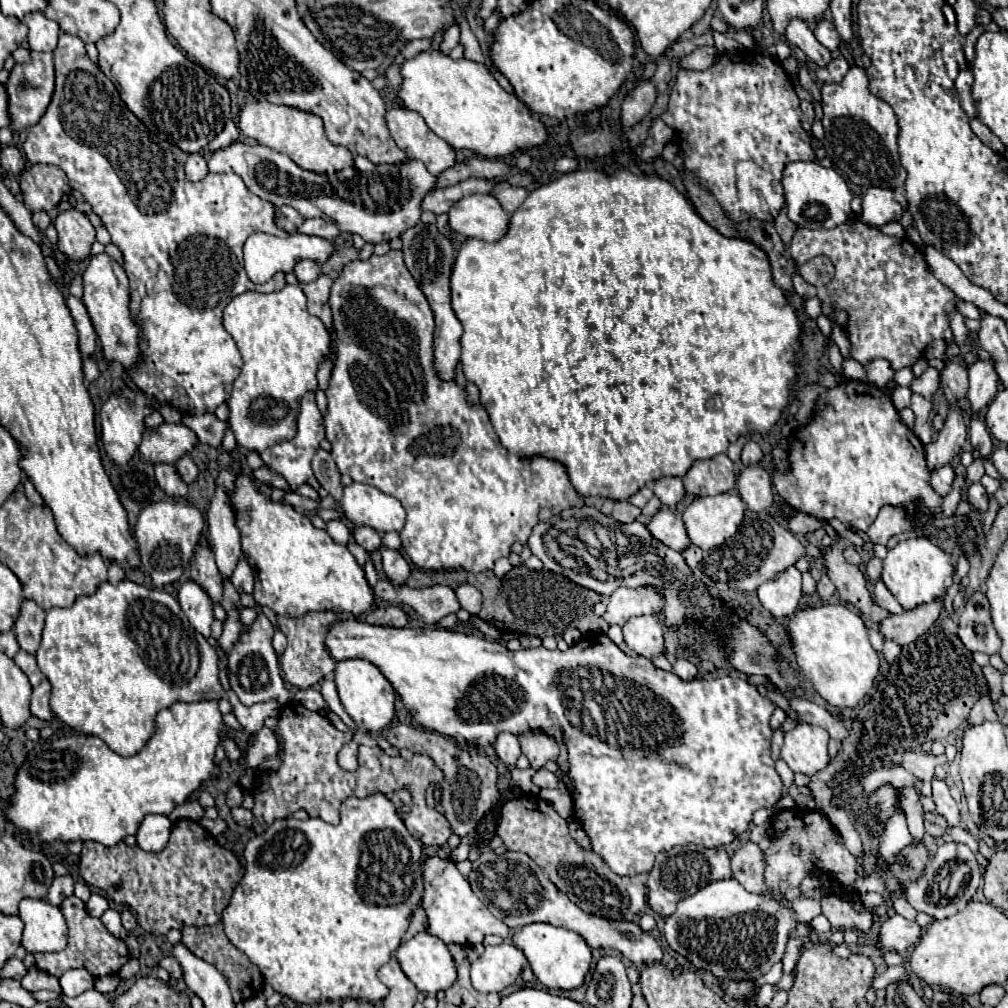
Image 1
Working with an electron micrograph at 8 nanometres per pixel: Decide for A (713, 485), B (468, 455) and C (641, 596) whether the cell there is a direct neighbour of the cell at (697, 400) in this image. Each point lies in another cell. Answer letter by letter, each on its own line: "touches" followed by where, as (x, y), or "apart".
A: touches (703, 459)
B: touches (530, 457)
C: apart

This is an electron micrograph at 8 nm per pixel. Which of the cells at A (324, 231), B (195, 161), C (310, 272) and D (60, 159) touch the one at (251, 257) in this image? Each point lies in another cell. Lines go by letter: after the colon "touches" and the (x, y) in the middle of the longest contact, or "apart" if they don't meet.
A: touches (313, 235)
B: apart
C: touches (308, 259)
D: touches (243, 257)

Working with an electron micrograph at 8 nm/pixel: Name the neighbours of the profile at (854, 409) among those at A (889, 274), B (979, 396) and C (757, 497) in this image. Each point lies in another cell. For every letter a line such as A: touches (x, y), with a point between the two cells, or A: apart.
A: apart
B: apart
C: touches (773, 485)

